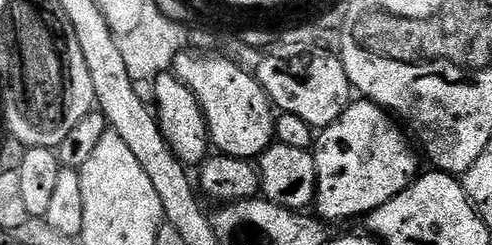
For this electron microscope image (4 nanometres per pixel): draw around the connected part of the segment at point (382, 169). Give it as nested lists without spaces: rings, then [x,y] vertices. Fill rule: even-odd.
[[[355,100],[336,122],[318,131],[313,142],[317,164],[313,210],[322,221],[334,224],[338,218],[362,219],[415,181],[415,154],[407,143],[408,135],[398,128],[396,119],[382,106]]]

